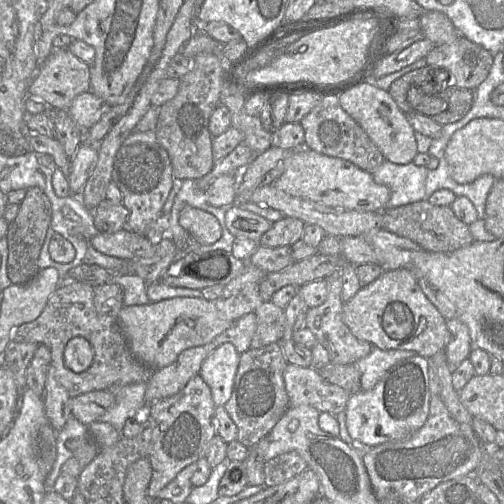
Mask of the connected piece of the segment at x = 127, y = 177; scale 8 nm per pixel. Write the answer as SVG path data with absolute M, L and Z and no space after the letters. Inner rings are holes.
M155 131L132 132L122 143L116 153L112 182L115 183L123 195L123 205L128 209L126 228L134 233L144 235L149 224L156 221L163 214L163 206L173 186L180 183L175 180L172 165L167 151L158 143Z

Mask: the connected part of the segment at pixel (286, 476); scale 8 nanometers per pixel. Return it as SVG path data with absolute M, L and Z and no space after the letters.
M296 451L280 454L264 464L265 485L271 487L284 483L307 468L305 460Z

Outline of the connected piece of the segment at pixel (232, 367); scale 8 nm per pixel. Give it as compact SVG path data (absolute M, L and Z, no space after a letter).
M232 343L216 347L203 361L200 376L209 386L216 406L225 406L229 400L240 354Z

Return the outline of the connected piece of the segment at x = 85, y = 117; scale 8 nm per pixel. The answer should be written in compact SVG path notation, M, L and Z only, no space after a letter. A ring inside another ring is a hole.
M87 91L74 99L68 108L68 112L77 125L83 131L87 131L97 123L111 107L112 106L104 100L92 92Z

